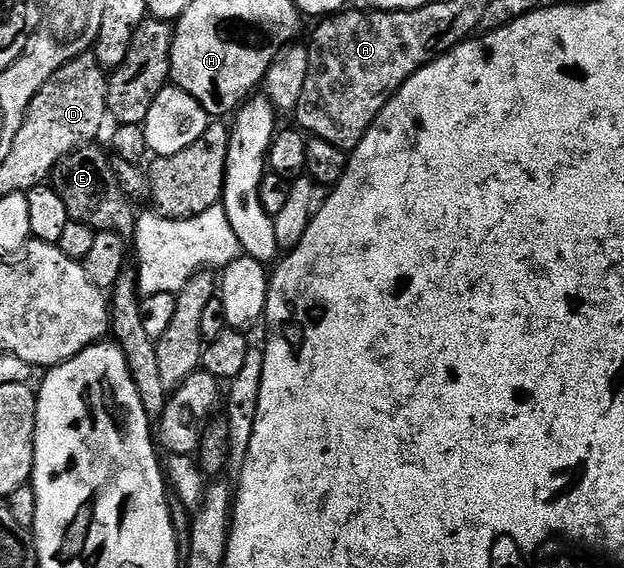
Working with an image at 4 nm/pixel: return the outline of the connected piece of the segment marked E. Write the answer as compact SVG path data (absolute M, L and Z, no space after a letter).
M83 144L58 161L52 185L60 200L64 200L64 208L68 208L70 221L88 224L96 232L113 232L130 240L134 237L136 210L120 188L110 160L111 155L105 154L98 144Z

